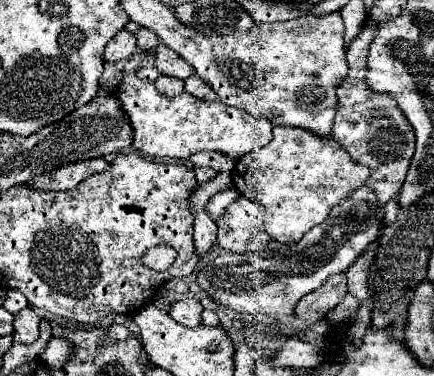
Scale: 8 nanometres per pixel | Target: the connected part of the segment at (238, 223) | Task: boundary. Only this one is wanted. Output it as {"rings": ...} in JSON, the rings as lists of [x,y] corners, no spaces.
{"rings":[[[243,195],[225,209],[221,219],[217,221],[217,227],[217,243],[219,247],[229,251],[247,253],[263,249],[269,243],[269,235],[263,229],[261,207]]]}

